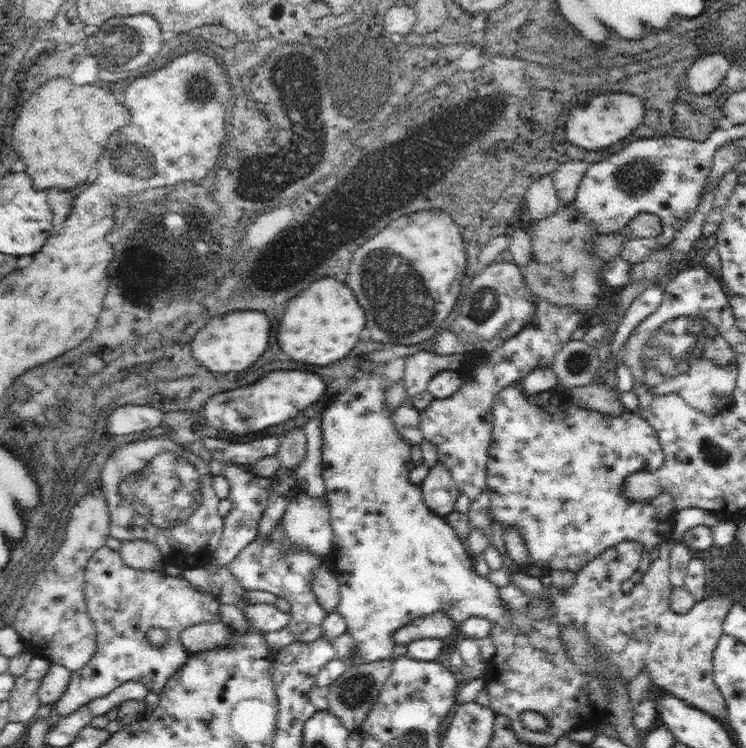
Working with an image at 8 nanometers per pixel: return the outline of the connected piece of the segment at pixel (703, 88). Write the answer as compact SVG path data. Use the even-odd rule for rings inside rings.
M703 56L688 68L690 90L694 94L708 94L718 89L726 78L730 62L724 56Z

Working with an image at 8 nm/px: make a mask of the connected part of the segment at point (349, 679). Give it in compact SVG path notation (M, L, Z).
M392 659L374 662L349 663L347 669L324 689L328 699L328 710L334 713L351 732L357 732L362 721L370 713L370 708L378 700L382 686L393 671Z

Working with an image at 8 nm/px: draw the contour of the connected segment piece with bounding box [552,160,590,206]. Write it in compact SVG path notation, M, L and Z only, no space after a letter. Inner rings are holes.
M564 162L554 172L553 184L556 196L561 199L561 206L572 204L577 195L577 188L584 174L588 170L588 162Z

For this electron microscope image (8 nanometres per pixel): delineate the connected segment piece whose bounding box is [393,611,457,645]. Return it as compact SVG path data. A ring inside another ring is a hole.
M438 611L433 615L417 618L412 623L399 628L393 634L393 639L395 644L403 645L421 638L441 639L451 634L455 626L457 625L447 612Z

